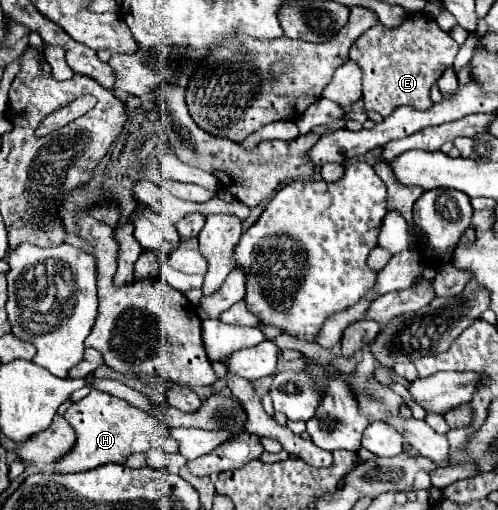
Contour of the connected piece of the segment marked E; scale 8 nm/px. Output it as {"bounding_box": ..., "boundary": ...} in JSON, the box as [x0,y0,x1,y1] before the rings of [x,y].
{"bounding_box":[350,17,458,117],"boundary":[[[408,17],[400,27],[386,29],[376,23],[358,37],[350,49],[350,59],[364,71],[364,107],[388,117],[400,105],[412,105],[416,109],[428,109],[432,105],[430,87],[438,81],[444,67],[450,67],[458,53],[458,43],[444,33],[436,21],[424,17]]]}

